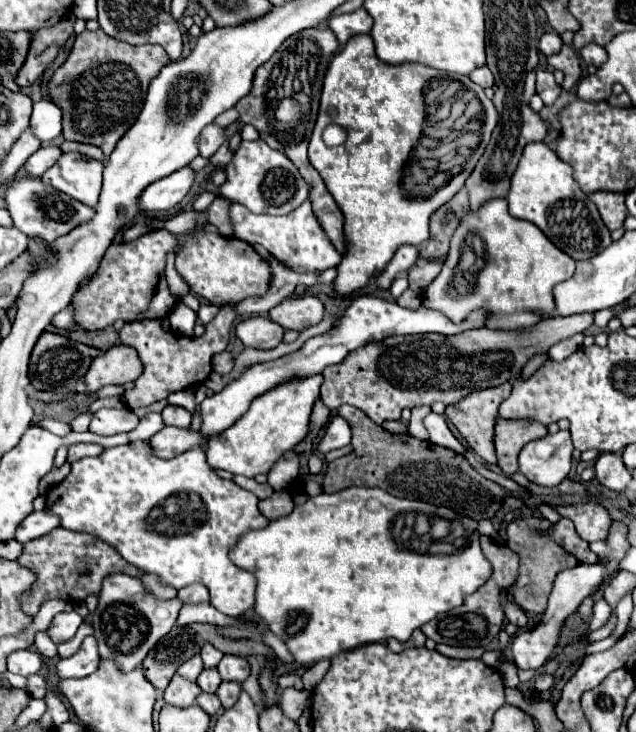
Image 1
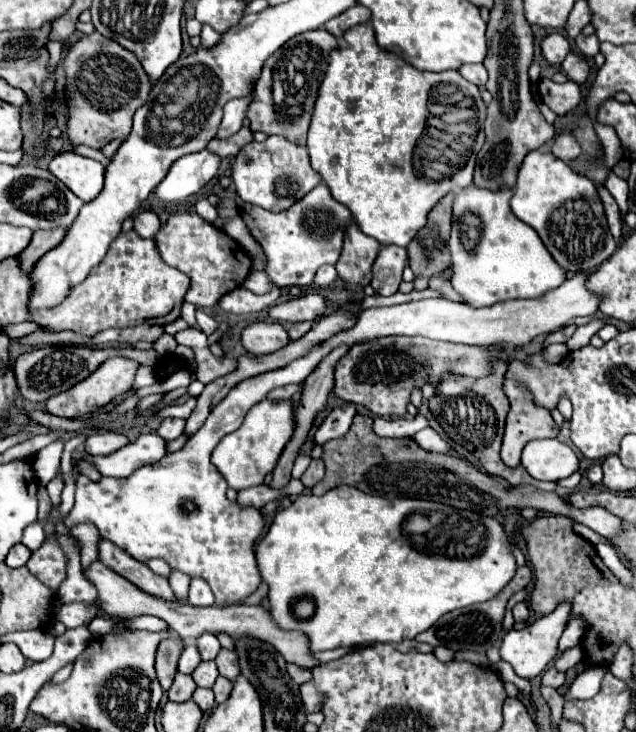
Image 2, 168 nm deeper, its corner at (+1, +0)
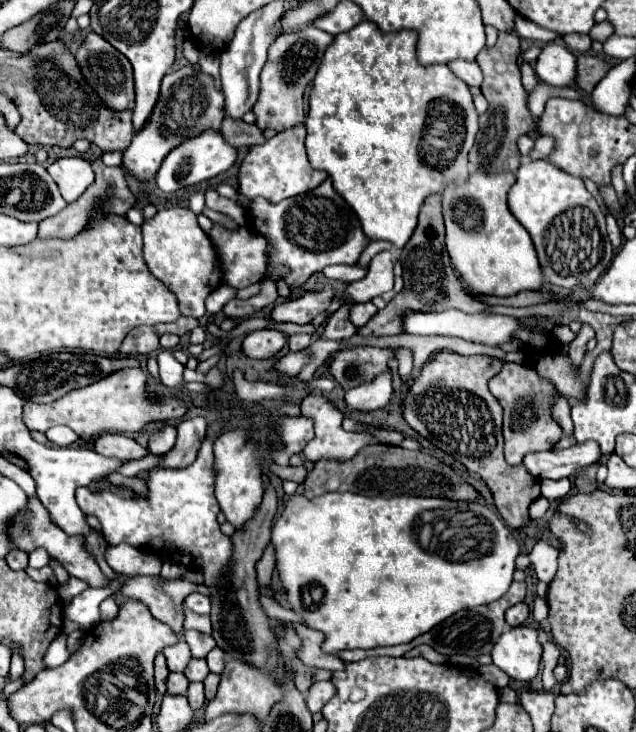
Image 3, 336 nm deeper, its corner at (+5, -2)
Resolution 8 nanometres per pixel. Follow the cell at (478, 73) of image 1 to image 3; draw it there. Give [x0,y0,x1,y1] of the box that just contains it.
[448,59,482,87]

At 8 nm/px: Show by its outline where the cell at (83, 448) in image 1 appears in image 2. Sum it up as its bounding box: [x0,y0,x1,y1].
[86,431,130,455]

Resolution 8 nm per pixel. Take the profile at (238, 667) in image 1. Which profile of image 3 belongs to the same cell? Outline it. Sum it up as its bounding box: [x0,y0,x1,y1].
[206,647,226,673]

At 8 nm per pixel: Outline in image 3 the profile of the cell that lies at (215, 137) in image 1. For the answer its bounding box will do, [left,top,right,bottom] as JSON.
[220,1,284,119]

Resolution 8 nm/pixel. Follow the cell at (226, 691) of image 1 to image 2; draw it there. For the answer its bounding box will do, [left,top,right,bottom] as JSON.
[212,677,232,703]

